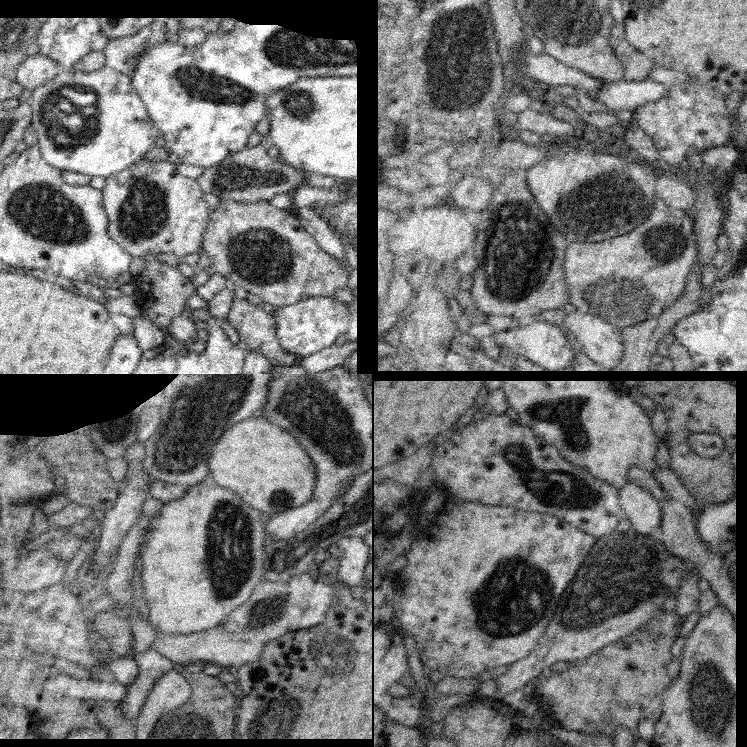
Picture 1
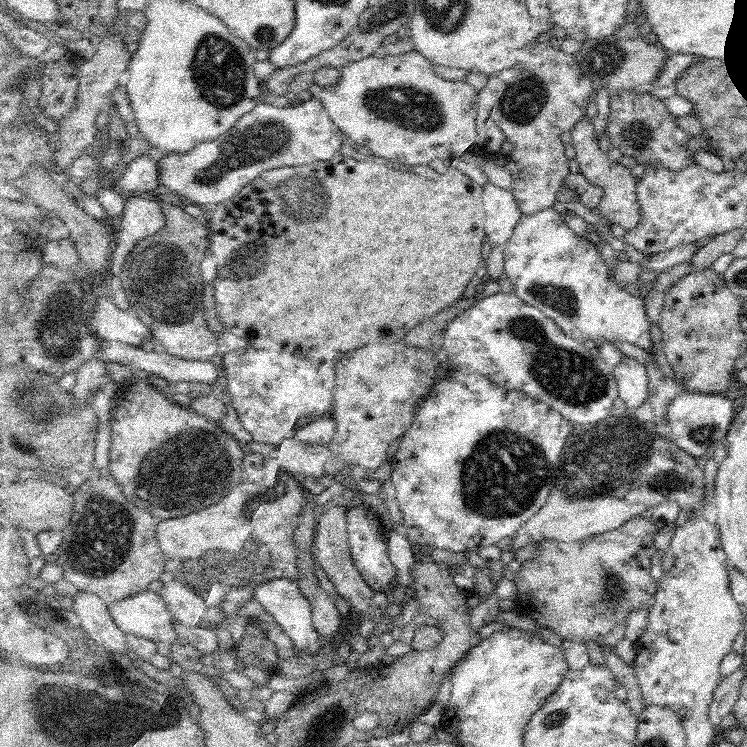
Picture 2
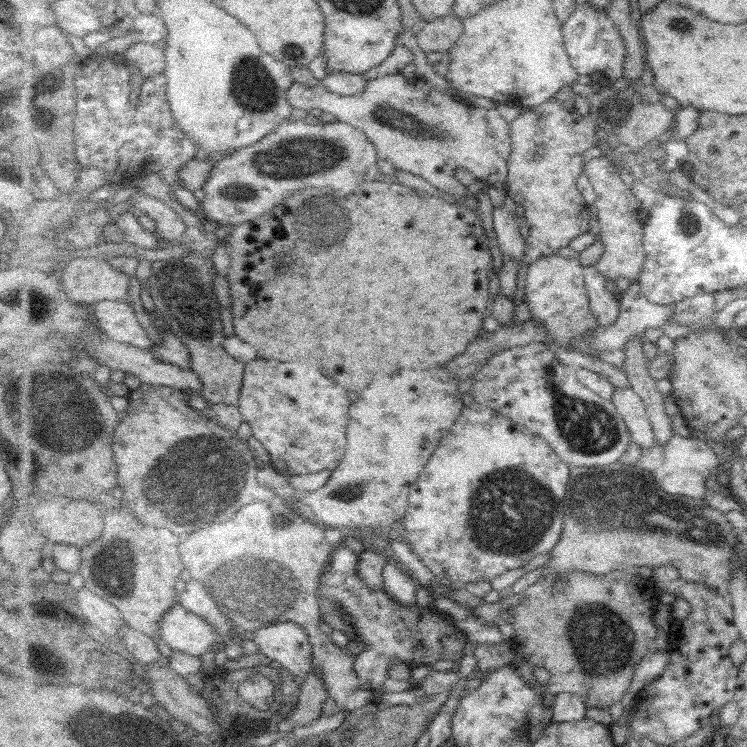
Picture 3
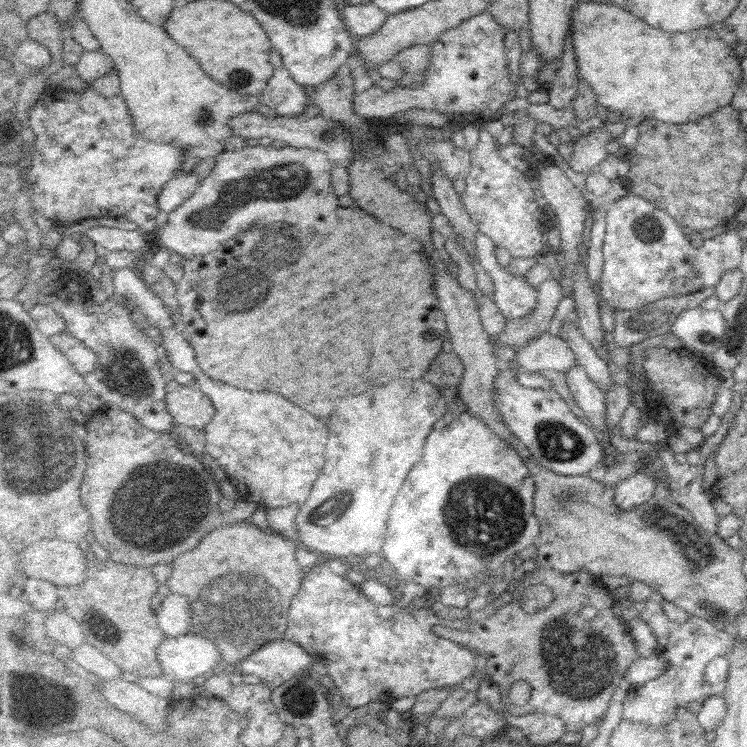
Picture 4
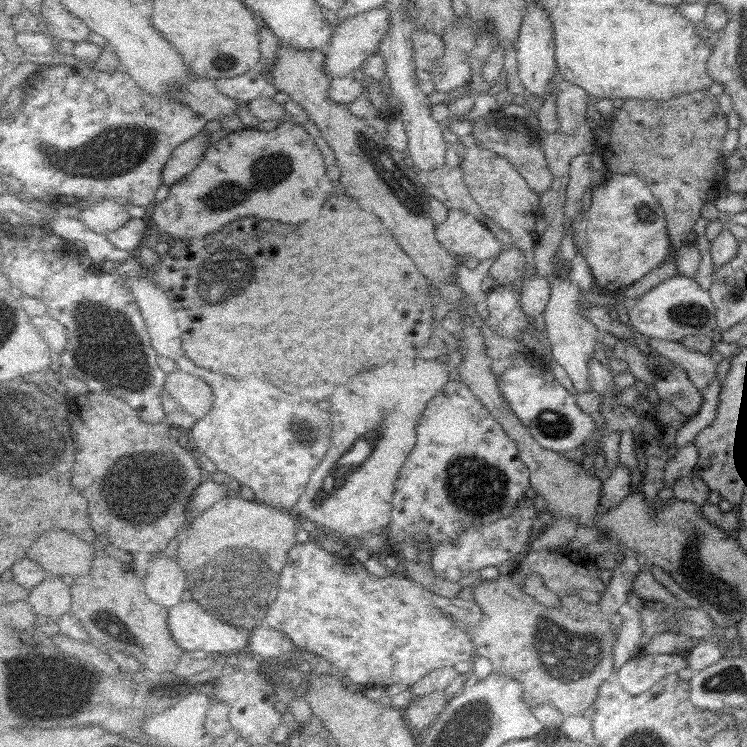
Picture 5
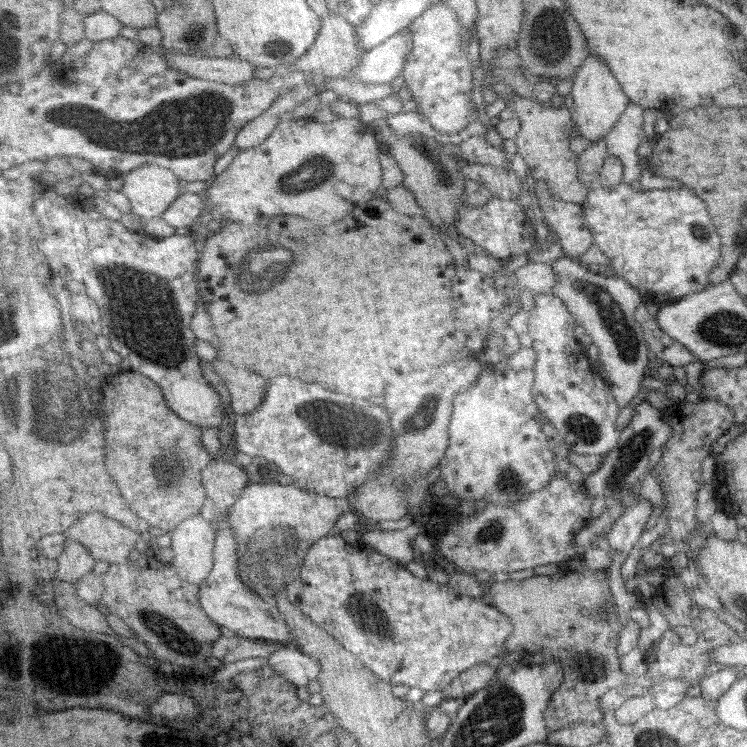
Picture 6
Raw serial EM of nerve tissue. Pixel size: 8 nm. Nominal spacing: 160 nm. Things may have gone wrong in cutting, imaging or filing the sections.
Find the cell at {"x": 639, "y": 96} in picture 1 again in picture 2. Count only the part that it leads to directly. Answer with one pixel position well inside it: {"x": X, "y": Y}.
{"x": 174, "y": 369}

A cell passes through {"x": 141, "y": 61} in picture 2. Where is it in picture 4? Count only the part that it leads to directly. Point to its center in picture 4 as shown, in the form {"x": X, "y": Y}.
{"x": 173, "y": 101}

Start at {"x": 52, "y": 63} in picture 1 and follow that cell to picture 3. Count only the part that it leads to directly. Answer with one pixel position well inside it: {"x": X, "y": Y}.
{"x": 434, "y": 0}

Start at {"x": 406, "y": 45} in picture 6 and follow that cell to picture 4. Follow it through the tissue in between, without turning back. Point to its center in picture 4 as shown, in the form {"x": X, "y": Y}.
{"x": 425, "y": 25}

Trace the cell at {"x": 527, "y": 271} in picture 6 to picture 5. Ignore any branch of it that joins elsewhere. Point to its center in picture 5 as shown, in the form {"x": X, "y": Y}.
{"x": 510, "y": 267}

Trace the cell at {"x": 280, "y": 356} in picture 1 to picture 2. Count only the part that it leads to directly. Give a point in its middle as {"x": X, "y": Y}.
{"x": 620, "y": 206}

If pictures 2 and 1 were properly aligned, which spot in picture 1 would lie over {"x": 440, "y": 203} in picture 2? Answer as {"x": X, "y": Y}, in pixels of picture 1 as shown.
{"x": 61, "y": 332}

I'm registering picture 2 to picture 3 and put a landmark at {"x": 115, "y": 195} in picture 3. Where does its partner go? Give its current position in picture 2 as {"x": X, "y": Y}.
{"x": 87, "y": 182}

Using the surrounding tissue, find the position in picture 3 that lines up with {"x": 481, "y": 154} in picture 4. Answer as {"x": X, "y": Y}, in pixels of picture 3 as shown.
{"x": 525, "y": 137}

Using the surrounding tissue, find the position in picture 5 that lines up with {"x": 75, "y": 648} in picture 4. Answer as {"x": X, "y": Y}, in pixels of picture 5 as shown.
{"x": 69, "y": 633}

